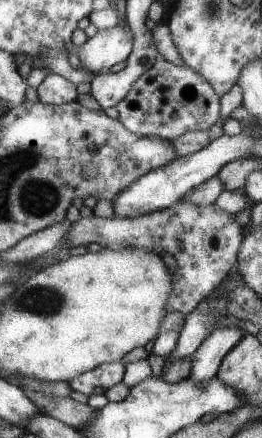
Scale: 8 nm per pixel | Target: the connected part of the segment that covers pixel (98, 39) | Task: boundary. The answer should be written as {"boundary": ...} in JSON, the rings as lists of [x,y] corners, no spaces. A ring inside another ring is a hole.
{"boundary":[[[115,25],[109,29],[99,29],[83,45],[73,47],[75,55],[85,67],[96,73],[125,61],[131,52],[133,39],[127,25]]]}

